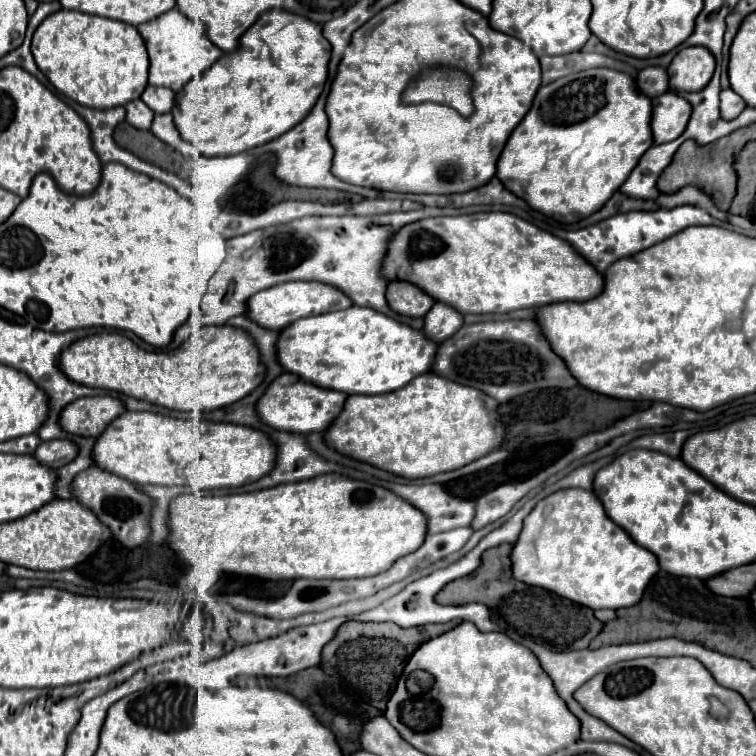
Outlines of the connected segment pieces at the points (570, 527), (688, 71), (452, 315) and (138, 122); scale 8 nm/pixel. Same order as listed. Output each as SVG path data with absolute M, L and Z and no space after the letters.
M558 490L548 498L540 500L536 508L526 516L524 530L518 538L518 544L512 550L512 572L514 578L530 586L540 586L550 592L556 592L562 598L568 598L576 604L588 606L592 610L600 608L628 608L640 602L646 586L658 574L658 558L638 546L622 528L618 528L604 512L602 502L590 490Z
M702 46L682 48L668 66L670 86L676 88L678 92L698 92L710 82L714 68L716 60L708 48Z
M436 302L424 316L424 320L426 320L424 324L426 336L440 342L450 338L462 326L462 314L444 302Z
M132 100L126 104L126 120L136 126L136 128L150 128L154 118L154 112L142 102L142 100Z

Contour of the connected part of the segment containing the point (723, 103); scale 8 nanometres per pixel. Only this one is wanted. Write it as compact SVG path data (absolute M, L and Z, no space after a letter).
M726 88L720 92L720 112L724 120L734 120L744 108L746 108L746 102L732 88Z

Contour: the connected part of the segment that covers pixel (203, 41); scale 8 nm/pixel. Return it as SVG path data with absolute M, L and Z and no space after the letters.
M176 8L138 26L138 32L144 38L148 54L150 54L148 82L152 86L166 86L166 88L172 88L174 92L178 92L178 90L182 90L182 86L186 86L186 82L190 82L200 72L210 68L210 64L214 64L214 60L218 60L222 56L222 50L216 48L214 44L210 44L210 40L206 38L206 28L200 22L186 18Z

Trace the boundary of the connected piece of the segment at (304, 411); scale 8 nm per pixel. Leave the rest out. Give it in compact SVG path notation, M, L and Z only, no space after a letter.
M284 372L266 388L266 394L258 400L256 408L258 408L262 422L276 430L310 434L310 432L326 430L342 412L346 398L348 398L348 394L344 394L344 392L320 388L320 386L314 386L314 384L302 380L300 376Z

